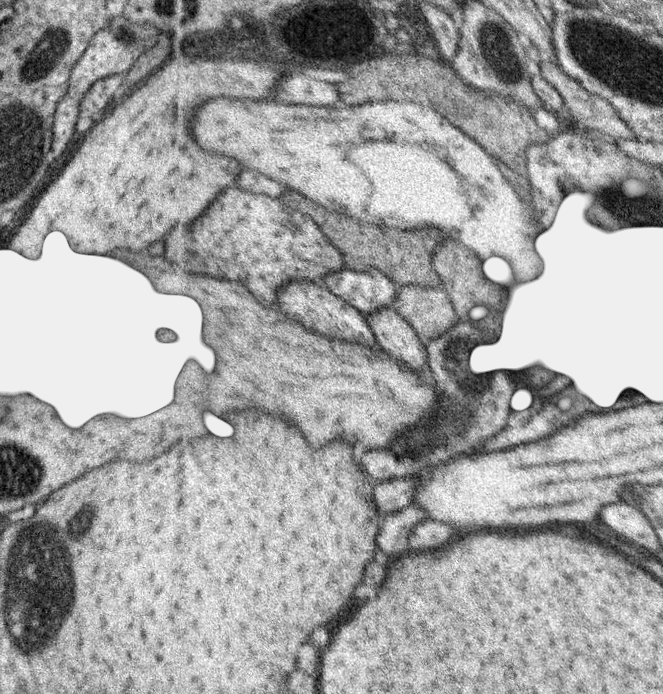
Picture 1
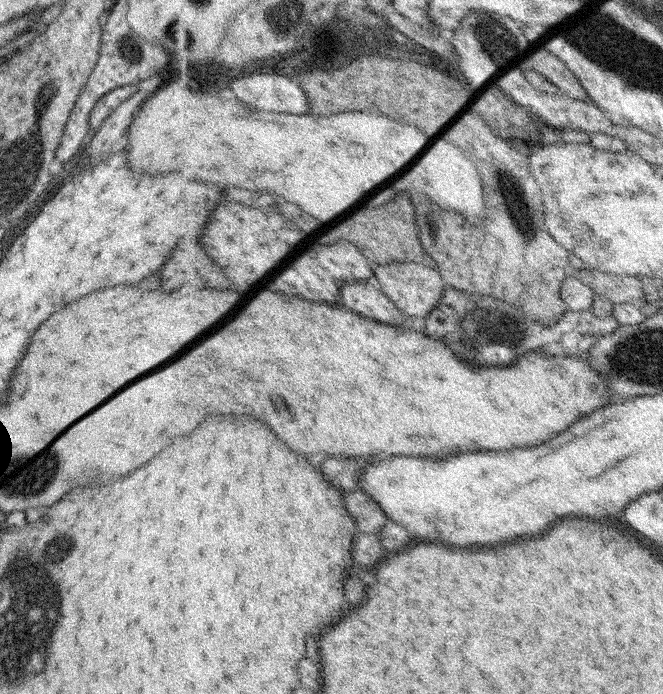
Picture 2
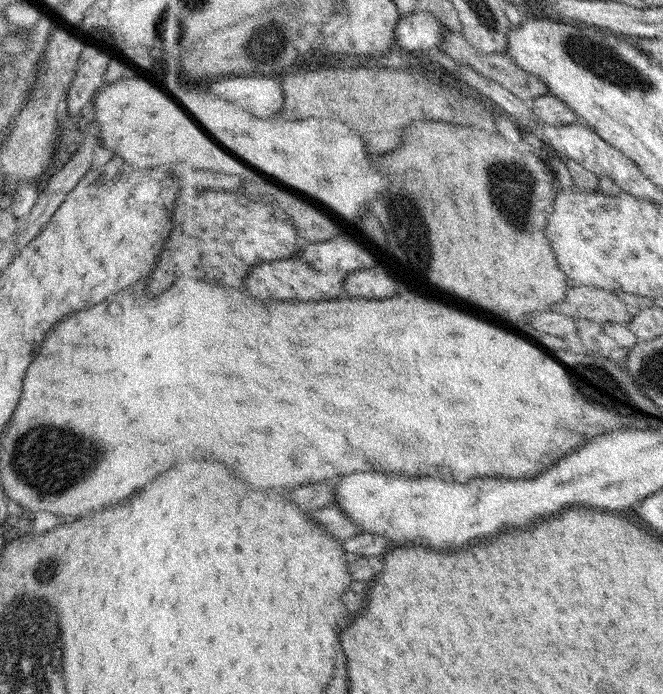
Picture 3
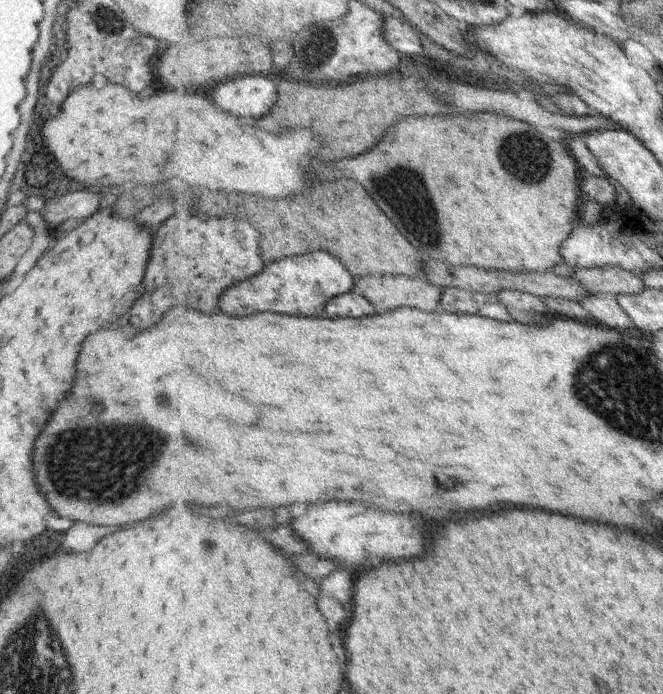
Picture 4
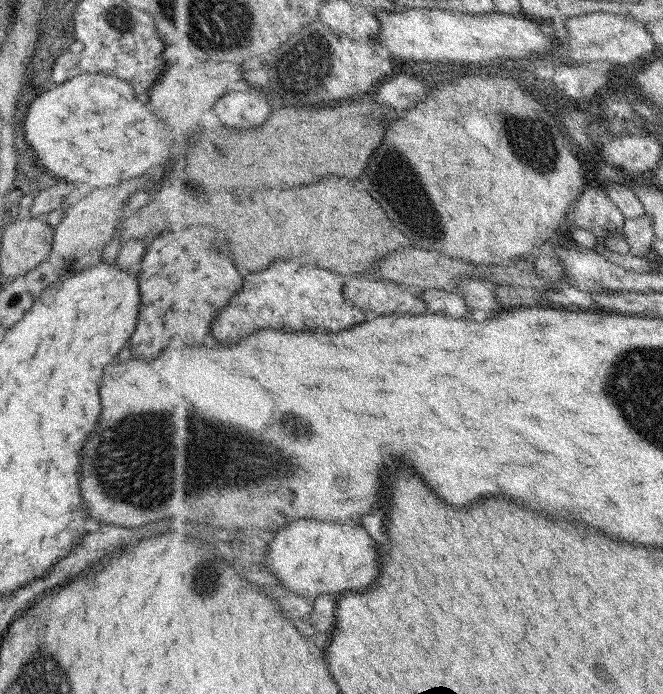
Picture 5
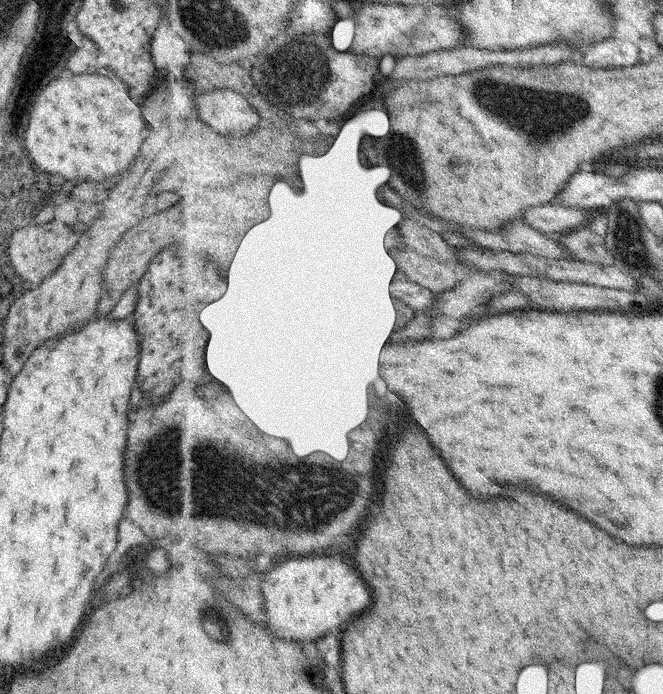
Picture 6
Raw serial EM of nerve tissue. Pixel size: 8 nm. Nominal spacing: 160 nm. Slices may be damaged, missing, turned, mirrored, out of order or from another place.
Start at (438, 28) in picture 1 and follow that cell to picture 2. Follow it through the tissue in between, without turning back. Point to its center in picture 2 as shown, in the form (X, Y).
(414, 5)

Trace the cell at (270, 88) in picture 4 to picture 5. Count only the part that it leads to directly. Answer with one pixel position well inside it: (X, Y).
(248, 110)

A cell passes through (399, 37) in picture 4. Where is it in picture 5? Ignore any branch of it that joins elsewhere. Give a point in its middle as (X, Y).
(346, 18)

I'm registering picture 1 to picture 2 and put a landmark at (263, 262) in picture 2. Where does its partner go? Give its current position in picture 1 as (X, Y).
(243, 252)

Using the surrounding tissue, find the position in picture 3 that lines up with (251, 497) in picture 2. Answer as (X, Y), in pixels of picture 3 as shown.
(263, 510)

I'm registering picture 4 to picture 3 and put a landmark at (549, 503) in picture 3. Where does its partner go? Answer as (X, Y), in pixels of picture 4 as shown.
(543, 511)

